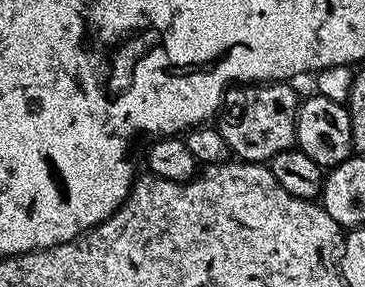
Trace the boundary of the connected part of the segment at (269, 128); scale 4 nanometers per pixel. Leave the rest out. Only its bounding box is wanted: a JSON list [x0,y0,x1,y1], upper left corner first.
[216,81,300,164]

